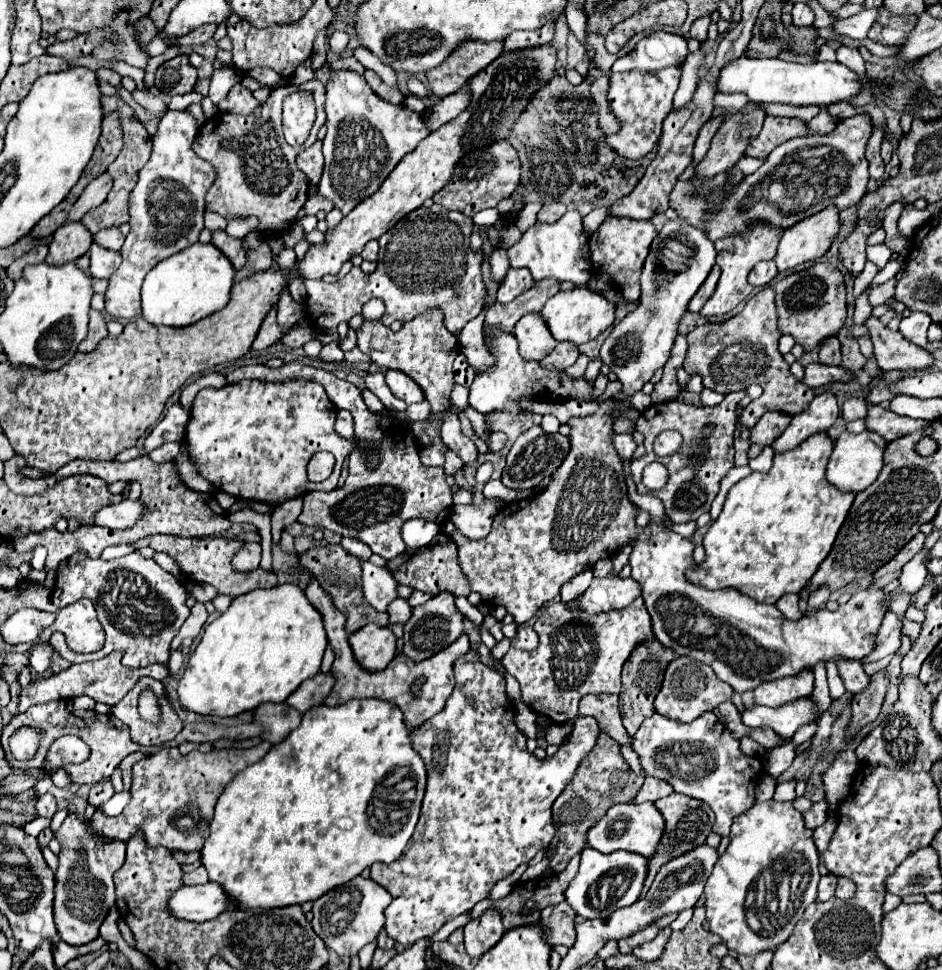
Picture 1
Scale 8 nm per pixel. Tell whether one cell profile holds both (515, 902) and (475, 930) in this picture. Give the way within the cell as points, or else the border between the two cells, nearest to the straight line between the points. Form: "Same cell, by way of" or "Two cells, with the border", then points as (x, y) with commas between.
Two cells, with the border (471, 920), (480, 918), (486, 911), (494, 910), (497, 911), (497, 914), (501, 915), (501, 922), (504, 924), (506, 931)

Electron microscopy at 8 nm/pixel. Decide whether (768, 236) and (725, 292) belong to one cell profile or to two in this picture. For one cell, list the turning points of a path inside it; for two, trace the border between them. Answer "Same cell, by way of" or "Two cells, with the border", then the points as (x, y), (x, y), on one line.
Same cell, by way of (728, 281)

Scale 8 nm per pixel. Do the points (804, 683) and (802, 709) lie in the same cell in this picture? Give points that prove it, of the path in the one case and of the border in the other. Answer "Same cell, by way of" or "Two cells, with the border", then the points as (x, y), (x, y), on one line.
Two cells, with the border (756, 706), (778, 708), (783, 707), (784, 705), (786, 705), (786, 703), (796, 702), (798, 701), (798, 699), (805, 699), (811, 696)

